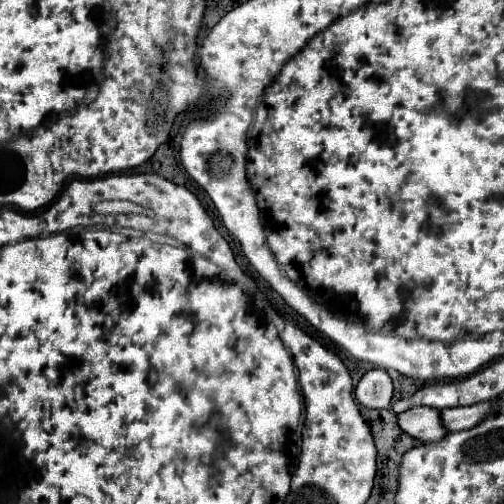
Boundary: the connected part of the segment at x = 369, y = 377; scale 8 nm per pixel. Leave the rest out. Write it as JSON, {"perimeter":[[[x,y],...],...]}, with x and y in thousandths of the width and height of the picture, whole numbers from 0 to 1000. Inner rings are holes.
{"perimeter":[[[764,732],[728,736],[704,772],[704,788],[728,812],[768,812],[780,788],[780,760],[768,736]]]}

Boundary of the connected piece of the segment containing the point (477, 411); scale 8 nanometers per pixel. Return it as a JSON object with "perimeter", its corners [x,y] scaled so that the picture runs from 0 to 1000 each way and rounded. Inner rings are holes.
{"perimeter":[[[974,796],[970,800],[946,800],[946,808],[895,808],[875,815],[879,827],[879,847],[887,855],[919,855],[919,851],[935,851],[942,847],[954,831],[962,831],[962,823],[970,823],[974,815]]]}

